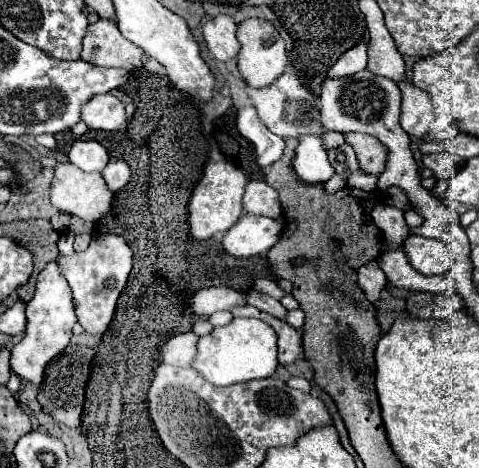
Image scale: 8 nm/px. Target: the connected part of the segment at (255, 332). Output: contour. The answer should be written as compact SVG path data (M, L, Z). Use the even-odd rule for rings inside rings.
M233 319L229 325L225 327L215 327L211 335L201 337L199 345L197 345L199 353L193 361L193 367L213 385L225 387L225 385L233 385L233 383L243 383L243 381L251 381L251 379L263 379L263 377L271 377L277 369L277 335L275 331L261 319Z

